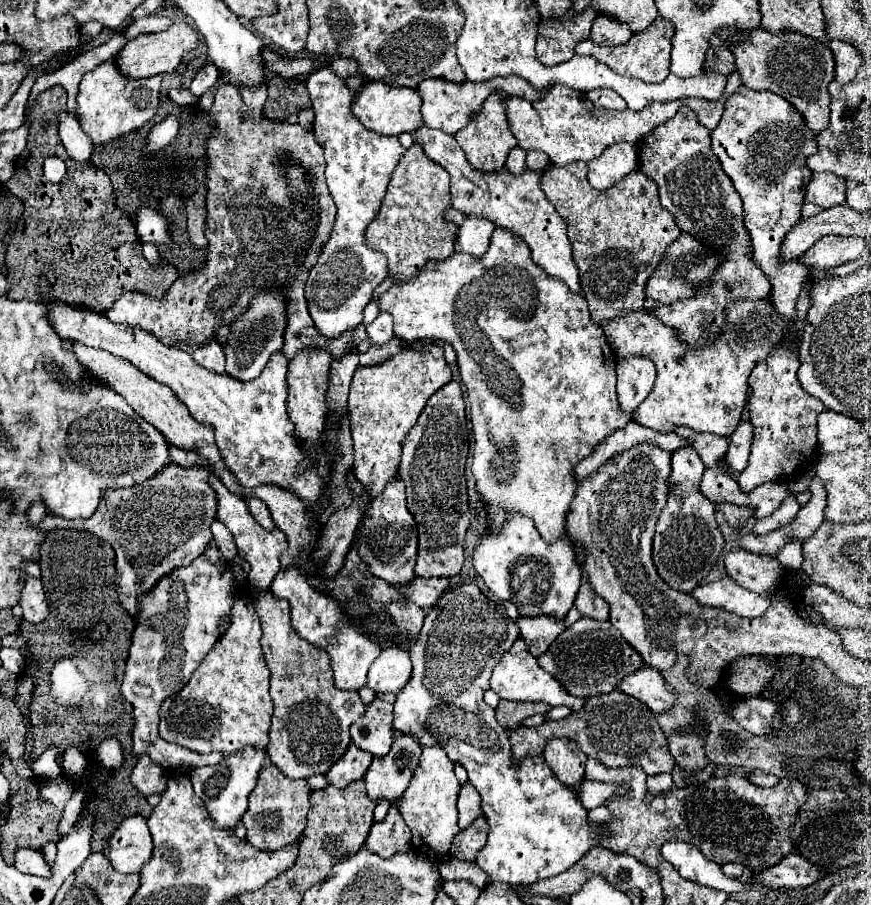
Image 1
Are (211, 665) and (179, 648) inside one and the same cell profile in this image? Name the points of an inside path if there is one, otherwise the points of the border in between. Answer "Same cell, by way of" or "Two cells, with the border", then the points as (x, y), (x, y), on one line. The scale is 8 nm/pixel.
Two cells, with the border (220, 636), (214, 647), (208, 652), (208, 655), (202, 660), (202, 663), (194, 670), (188, 684), (180, 692), (164, 700), (159, 709), (159, 728)

